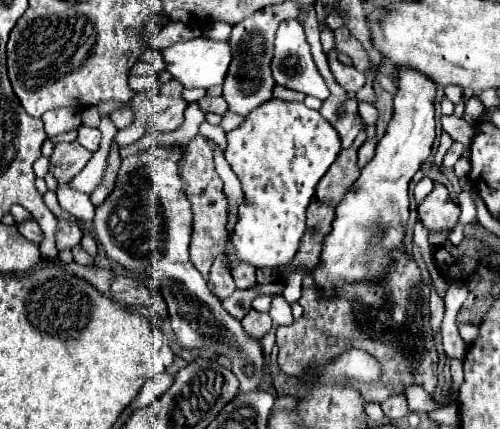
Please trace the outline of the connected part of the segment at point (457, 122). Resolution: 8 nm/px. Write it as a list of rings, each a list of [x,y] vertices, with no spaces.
[[[443,116],[441,124],[443,124],[443,132],[447,132],[455,142],[461,142],[465,146],[471,144],[473,134],[475,134],[471,124],[467,124],[465,120],[461,120],[457,116]]]

